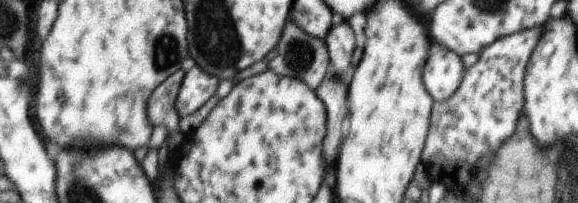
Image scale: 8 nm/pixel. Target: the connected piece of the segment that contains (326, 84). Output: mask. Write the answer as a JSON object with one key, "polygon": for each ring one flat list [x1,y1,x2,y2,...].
{"polygon":[[334,73,315,88,315,94,327,109,327,138,323,142,323,158,327,158,327,164,331,164,336,160,343,136,347,136,347,94,341,79]]}

